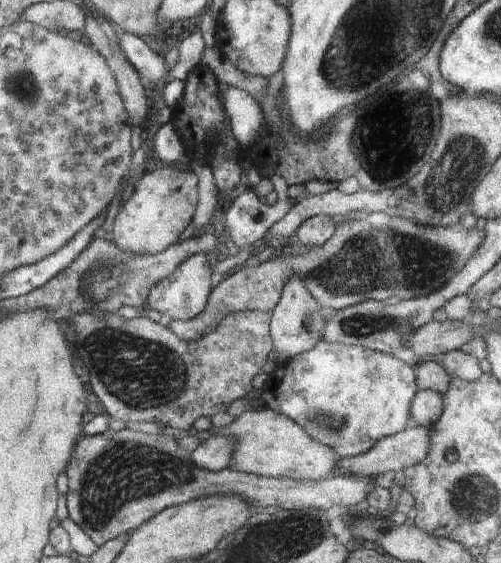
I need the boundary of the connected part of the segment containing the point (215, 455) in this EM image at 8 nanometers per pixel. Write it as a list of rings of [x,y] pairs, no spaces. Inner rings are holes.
[[[211,435],[192,451],[191,460],[202,469],[217,472],[230,466],[235,440],[230,435]]]

